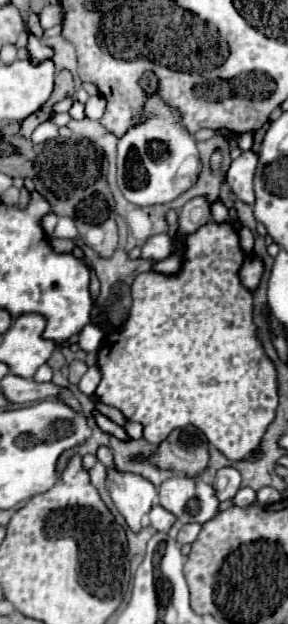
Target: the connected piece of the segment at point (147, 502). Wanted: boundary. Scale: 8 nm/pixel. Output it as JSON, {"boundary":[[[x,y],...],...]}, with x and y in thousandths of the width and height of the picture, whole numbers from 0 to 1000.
{"boundary":[[[340,716],[333,732],[368,748],[382,748],[375,784],[382,784],[396,809],[410,813],[417,825],[438,832],[444,845],[465,854],[479,854],[493,848],[493,832],[521,822],[528,809],[542,806],[549,784],[486,761],[396,755],[389,752],[389,723],[382,723],[382,716]]]}

